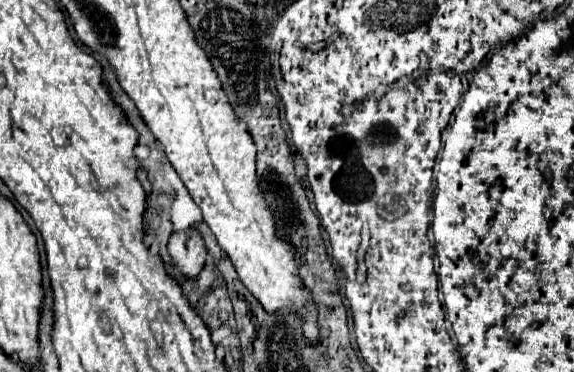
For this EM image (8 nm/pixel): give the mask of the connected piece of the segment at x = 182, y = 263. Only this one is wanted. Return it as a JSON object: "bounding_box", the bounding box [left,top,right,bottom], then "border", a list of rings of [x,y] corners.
{"bounding_box":[169,226,207,278],"border":[[[189,226],[185,230],[173,232],[169,238],[169,254],[175,260],[175,266],[189,278],[195,278],[203,266],[207,248],[203,244],[201,234],[195,226]]]}

